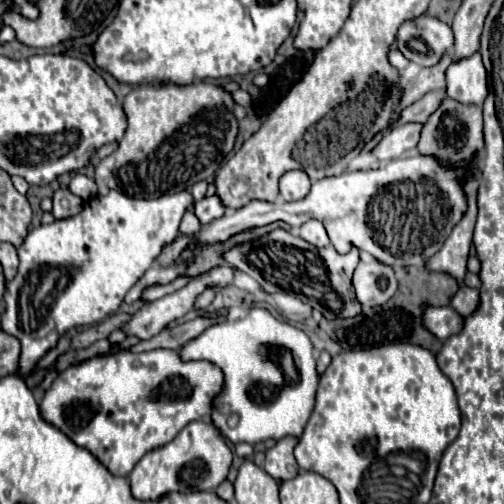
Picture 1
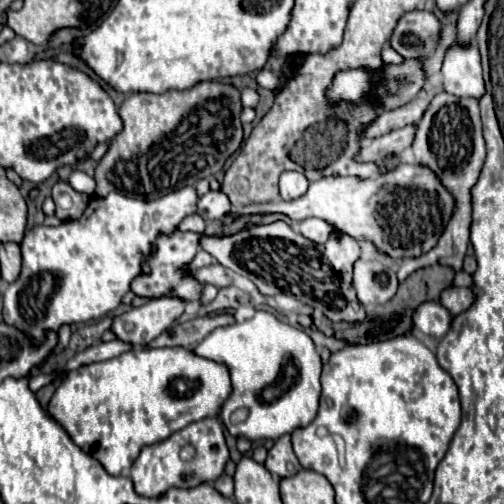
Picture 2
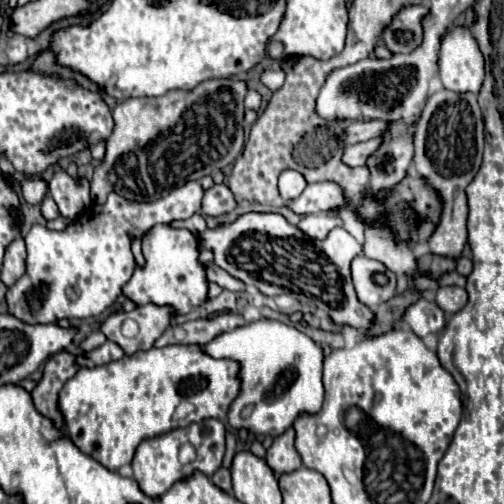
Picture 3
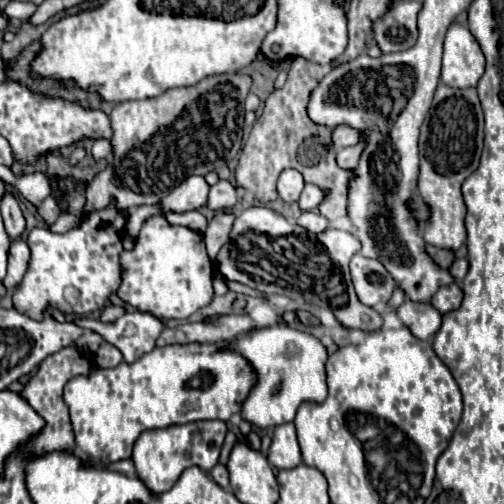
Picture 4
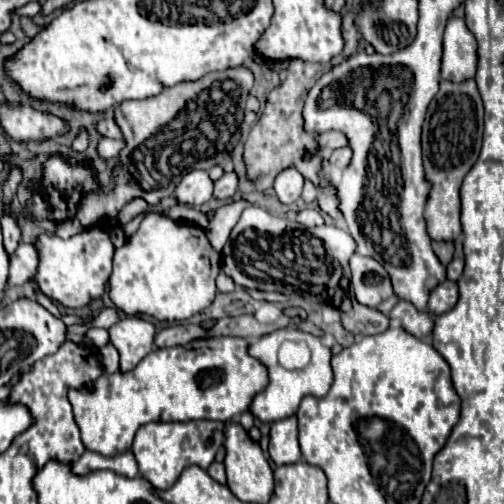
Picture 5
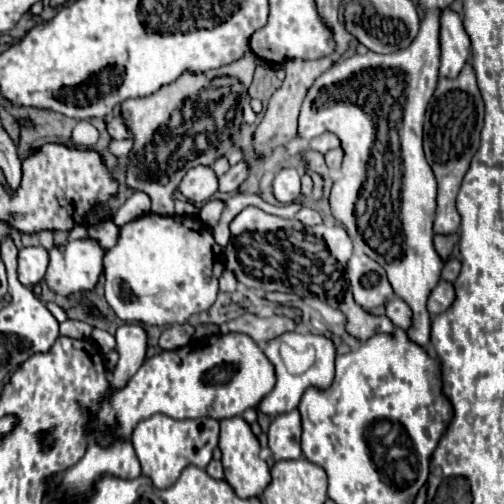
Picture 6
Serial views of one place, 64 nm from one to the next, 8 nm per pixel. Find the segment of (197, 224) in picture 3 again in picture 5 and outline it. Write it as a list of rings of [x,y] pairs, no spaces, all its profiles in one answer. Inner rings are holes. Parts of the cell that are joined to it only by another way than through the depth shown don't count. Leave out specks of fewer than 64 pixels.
[[[180,204],[180,206],[174,206],[170,208],[168,216],[176,222],[192,222],[192,224],[200,224],[200,228],[206,228],[208,226],[208,218],[206,214],[202,214],[198,208],[194,206],[186,206],[186,204]]]

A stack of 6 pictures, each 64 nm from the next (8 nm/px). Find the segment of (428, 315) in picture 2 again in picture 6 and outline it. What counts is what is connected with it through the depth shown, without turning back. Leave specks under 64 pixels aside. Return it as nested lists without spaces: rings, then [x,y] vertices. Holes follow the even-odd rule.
[[[398,296],[392,298],[388,304],[386,304],[386,316],[392,320],[394,326],[402,328],[402,330],[408,330],[410,328],[410,322],[412,322],[412,310],[408,308],[408,304],[404,300],[400,300]]]

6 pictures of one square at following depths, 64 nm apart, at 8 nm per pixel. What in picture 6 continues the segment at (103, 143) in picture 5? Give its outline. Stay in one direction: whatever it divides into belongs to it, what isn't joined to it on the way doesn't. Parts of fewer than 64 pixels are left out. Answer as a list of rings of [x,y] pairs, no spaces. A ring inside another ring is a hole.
[[[112,140],[112,142],[110,142],[110,150],[112,150],[118,158],[126,158],[126,156],[130,154],[130,150],[132,150],[132,140],[120,140],[120,142]]]

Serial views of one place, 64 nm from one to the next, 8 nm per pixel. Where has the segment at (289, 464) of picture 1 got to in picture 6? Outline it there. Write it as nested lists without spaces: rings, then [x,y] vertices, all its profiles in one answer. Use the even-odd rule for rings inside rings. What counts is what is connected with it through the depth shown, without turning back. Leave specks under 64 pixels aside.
[[[298,410],[274,416],[268,428],[268,440],[270,440],[270,450],[274,460],[300,458],[302,456],[300,434],[302,434],[302,420]]]

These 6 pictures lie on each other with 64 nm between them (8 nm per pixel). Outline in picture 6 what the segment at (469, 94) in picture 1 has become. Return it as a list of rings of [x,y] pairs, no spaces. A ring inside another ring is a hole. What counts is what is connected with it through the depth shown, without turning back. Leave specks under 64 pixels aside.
[[[450,8],[440,16],[440,76],[456,78],[470,56],[470,38],[464,30],[462,16]]]

